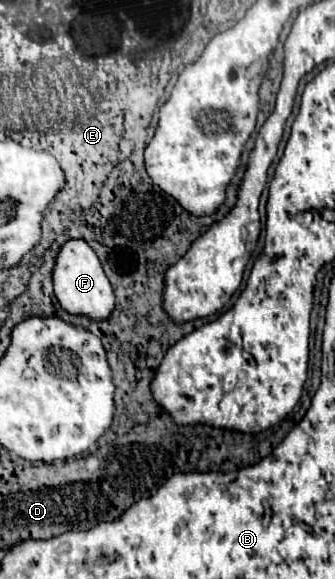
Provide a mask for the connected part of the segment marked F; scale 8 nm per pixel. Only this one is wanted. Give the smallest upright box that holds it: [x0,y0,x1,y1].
[52,239,114,323]

